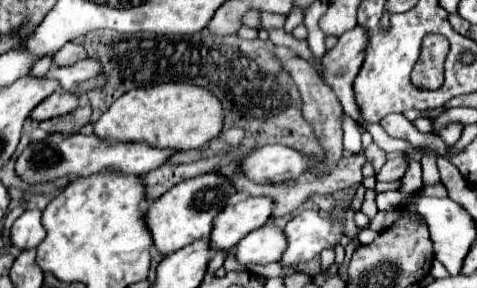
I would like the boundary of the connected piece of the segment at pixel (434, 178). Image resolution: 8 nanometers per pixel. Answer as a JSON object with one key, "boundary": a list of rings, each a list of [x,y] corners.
{"boundary":[[[426,150],[426,156],[422,158],[422,186],[430,186],[430,184],[440,184],[440,174],[436,168],[436,154],[432,150]]]}

